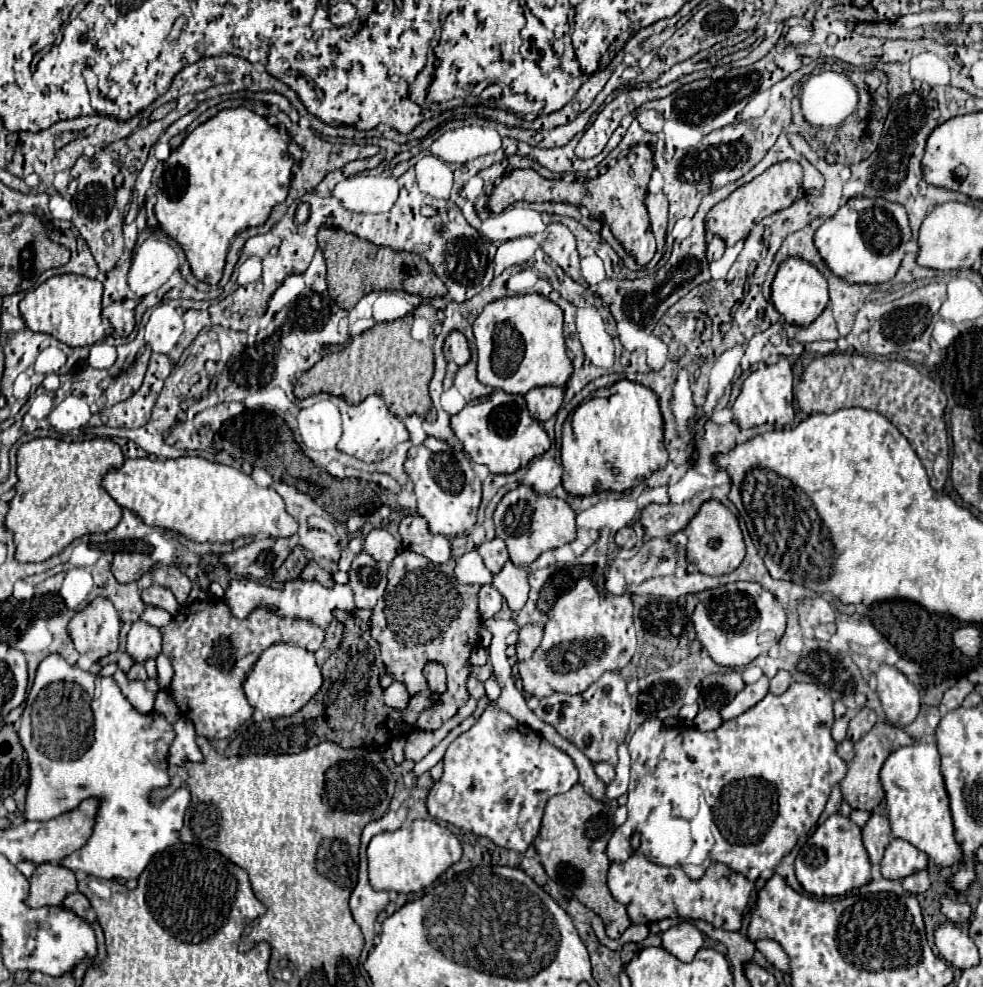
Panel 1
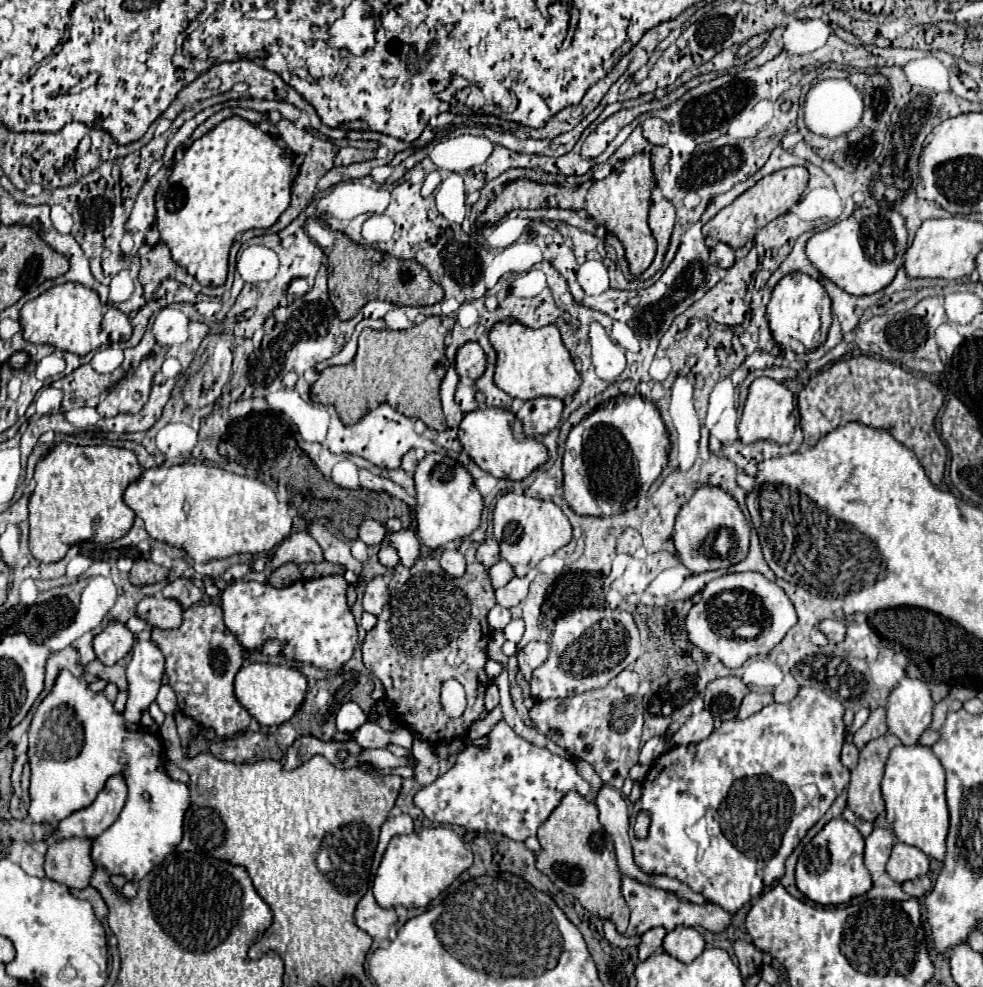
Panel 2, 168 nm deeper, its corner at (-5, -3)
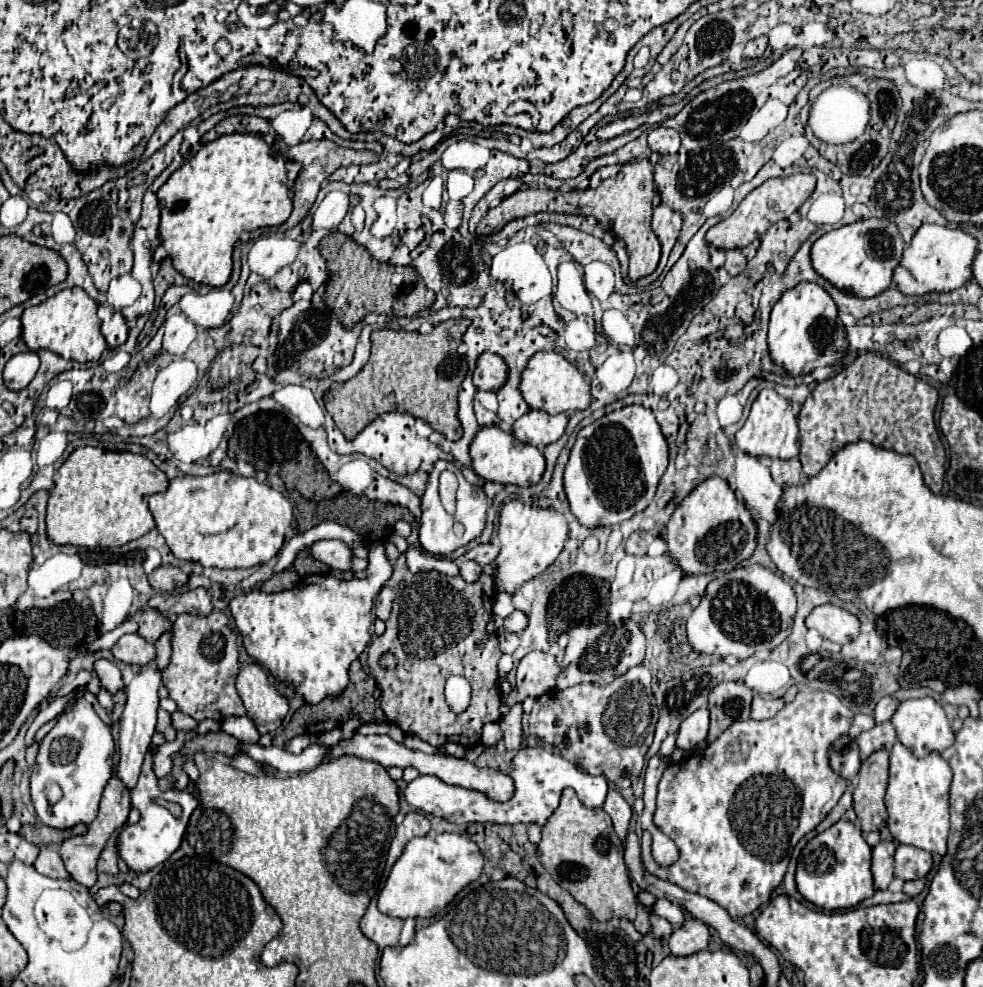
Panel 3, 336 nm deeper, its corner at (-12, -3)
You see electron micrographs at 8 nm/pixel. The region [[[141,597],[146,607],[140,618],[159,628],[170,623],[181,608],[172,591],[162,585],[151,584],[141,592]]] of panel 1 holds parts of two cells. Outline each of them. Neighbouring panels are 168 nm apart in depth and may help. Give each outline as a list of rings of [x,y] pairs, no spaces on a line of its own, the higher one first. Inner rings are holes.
[[[151,584],[148,589],[141,592],[141,597],[146,605],[160,607],[174,616],[179,613],[181,608],[172,591],[167,587],[162,587],[162,585]]]
[[[146,605],[145,611],[143,614],[140,614],[140,618],[143,618],[143,621],[151,625],[156,625],[156,627],[163,627],[173,620],[174,615],[171,615],[169,611],[165,609],[160,609],[160,607],[153,607],[152,605]]]

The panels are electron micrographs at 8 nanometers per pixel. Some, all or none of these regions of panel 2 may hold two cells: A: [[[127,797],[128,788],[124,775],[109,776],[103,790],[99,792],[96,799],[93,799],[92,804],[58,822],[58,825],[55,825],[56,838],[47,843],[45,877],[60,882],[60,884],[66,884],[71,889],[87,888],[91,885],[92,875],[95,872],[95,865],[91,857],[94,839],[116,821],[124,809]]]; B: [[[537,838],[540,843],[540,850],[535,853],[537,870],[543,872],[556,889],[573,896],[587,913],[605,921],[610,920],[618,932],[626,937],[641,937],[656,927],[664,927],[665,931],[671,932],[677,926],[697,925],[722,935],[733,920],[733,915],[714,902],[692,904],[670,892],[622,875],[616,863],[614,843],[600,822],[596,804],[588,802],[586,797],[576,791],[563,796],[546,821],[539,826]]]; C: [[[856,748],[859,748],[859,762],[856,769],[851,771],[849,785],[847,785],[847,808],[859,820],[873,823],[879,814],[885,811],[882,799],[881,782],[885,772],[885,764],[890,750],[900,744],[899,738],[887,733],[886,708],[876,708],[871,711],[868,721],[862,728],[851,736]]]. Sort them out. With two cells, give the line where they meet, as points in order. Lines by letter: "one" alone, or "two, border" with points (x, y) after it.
A: two, border (56, 838), (77, 835), (93, 839)
B: two, border (623, 875), (620, 880), (620, 891), (629, 912), (624, 934)
C: two, border (886, 733), (868, 741), (859, 749)

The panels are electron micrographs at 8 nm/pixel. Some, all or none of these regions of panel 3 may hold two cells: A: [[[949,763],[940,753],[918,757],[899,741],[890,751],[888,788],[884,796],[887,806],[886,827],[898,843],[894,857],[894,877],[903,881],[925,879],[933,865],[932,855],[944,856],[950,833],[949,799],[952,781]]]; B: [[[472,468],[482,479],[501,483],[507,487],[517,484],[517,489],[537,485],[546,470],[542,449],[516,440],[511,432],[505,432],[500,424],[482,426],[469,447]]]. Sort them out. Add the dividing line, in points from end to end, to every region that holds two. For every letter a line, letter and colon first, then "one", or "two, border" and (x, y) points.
A: two, border (898, 844), (914, 845), (932, 854)
B: one

